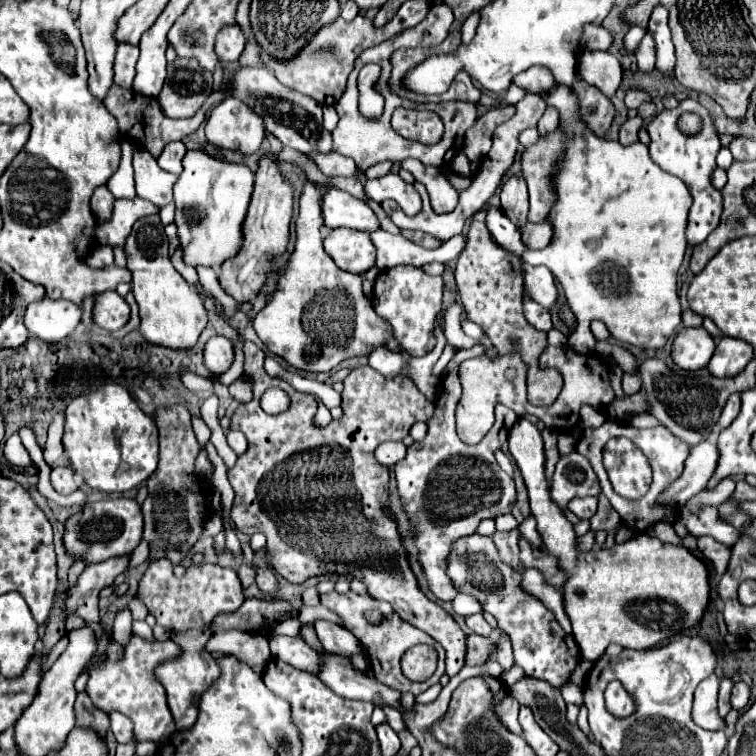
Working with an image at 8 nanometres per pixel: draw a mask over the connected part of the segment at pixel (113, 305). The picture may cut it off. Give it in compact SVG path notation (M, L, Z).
M105 292L95 296L93 324L103 330L115 332L129 320L129 304L117 292Z

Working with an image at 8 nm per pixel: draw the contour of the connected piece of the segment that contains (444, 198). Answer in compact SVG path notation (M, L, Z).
M407 158L405 162L401 162L401 166L409 170L417 182L425 184L435 212L451 212L457 206L457 190L447 182L445 176L441 176L439 168L423 166L415 158Z

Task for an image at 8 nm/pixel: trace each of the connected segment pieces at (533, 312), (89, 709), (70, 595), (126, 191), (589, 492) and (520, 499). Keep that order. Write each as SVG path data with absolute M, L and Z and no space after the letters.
M525 300L523 302L523 312L525 312L525 318L539 330L551 330L551 314L547 308L543 308L541 304L533 302L533 300Z
M79 692L77 694L75 718L77 718L77 726L93 728L101 736L105 736L107 730L109 730L109 714L99 710L97 706L93 706L91 698L87 696L87 692Z
M109 558L101 564L87 566L75 586L71 586L65 594L63 620L77 614L87 624L99 622L99 592L105 586L111 586L121 572L127 572L127 562L129 558Z
M123 136L121 143L121 160L119 168L108 180L106 186L111 190L115 198L135 198L134 171L132 167L132 147L135 146L133 140Z
M573 452L559 458L551 486L551 498L557 506L567 506L567 502L575 496L597 496L599 490L597 474L585 456Z
M512 461L514 466L514 482L516 485L517 499L516 503L511 508L511 514L517 519L519 524L530 514L528 493L522 478L521 472L518 469L515 461Z

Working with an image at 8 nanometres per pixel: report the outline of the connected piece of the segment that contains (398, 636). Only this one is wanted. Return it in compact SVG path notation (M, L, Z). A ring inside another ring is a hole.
M331 592L331 594L323 594L321 596L321 604L323 606L327 606L329 610L333 610L339 618L341 618L341 622L343 622L343 626L345 628L349 628L349 632L353 632L355 634L355 638L361 642L361 646L365 648L365 652L369 654L369 658L375 662L379 662L379 668L375 670L377 674L375 674L375 678L379 680L379 682L385 682L385 686L389 686L389 688L393 688L393 690L399 690L399 692L411 692L411 694L421 694L421 692L425 692L429 686L433 686L433 684L437 684L439 682L439 678L445 674L445 650L429 636L429 634L425 634L423 630L417 630L415 626L411 626L409 622L405 622L403 618L399 618L397 616L397 612L391 608L391 604L389 602L381 602L381 600L375 600L375 598L371 598L371 596L359 596L359 594L355 594L355 592L347 592L347 594L337 594L337 592ZM373 608L377 608L377 610L381 610L381 624L371 624L367 618L365 618L365 612L367 610L373 610ZM413 644L431 644L437 652L439 652L439 670L435 670L435 674L429 678L429 680L425 680L425 682L413 682L413 680L409 680L409 678L405 678L403 676L403 672L401 672L401 666L399 666L399 660L401 660L401 654L407 650L407 648L411 648Z

